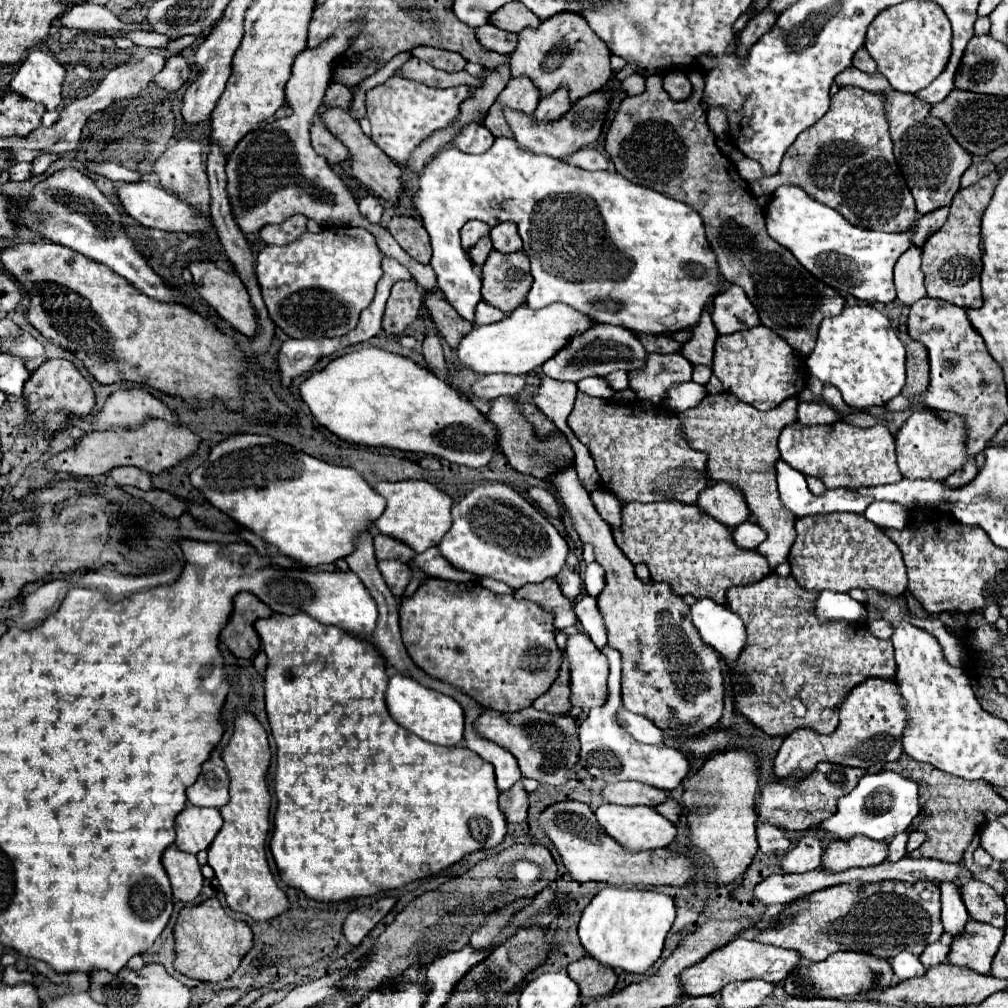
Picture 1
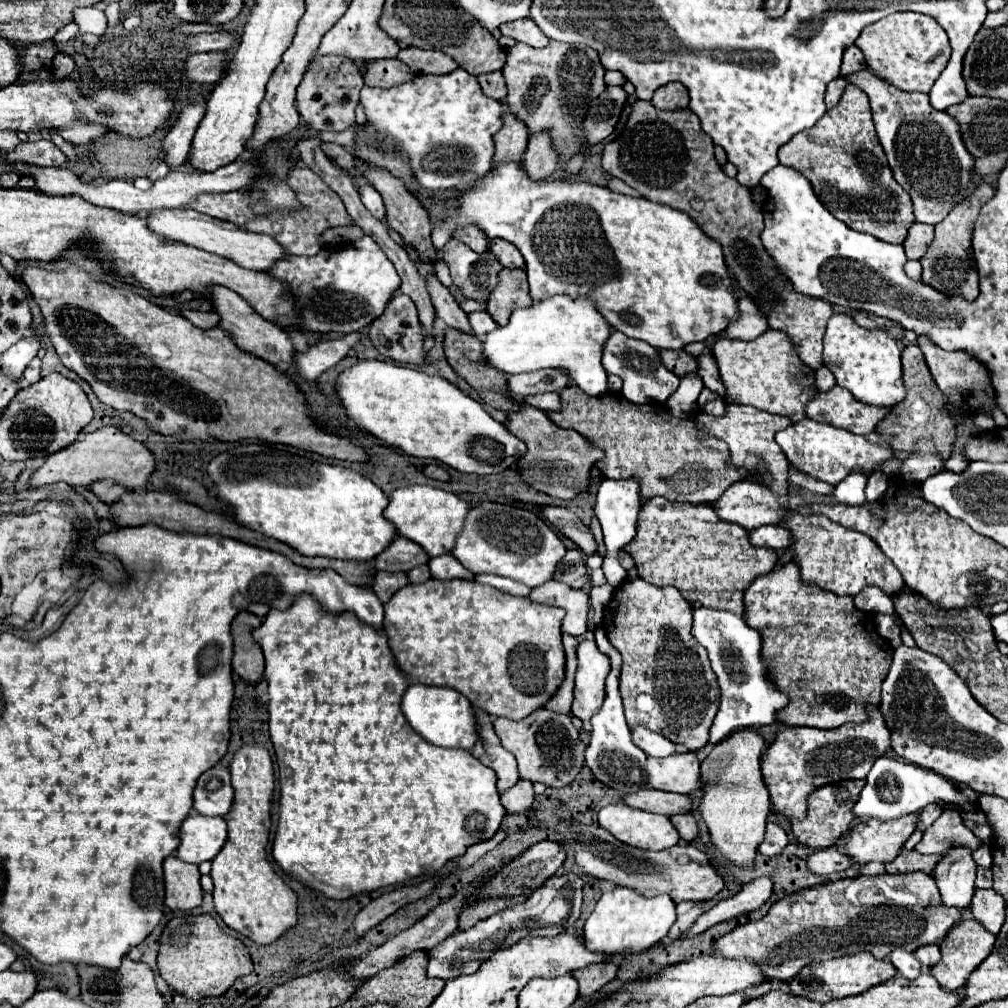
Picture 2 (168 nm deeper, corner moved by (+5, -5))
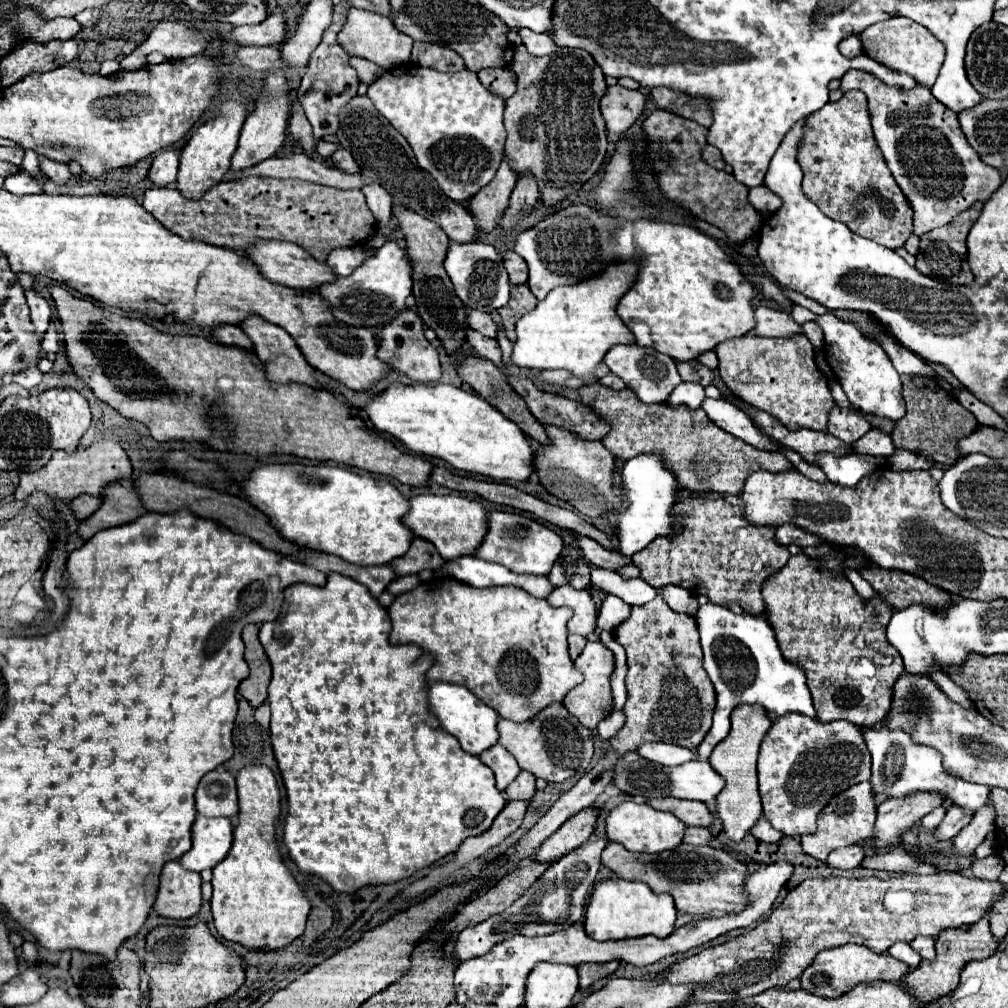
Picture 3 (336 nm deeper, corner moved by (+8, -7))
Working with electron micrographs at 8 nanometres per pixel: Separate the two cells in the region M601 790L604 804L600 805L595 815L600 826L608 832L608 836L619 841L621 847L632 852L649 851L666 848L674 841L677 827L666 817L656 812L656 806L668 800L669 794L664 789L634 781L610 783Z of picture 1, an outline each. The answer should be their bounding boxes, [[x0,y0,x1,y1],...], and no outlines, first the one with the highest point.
[[601,781,669,807],[595,802,677,852]]

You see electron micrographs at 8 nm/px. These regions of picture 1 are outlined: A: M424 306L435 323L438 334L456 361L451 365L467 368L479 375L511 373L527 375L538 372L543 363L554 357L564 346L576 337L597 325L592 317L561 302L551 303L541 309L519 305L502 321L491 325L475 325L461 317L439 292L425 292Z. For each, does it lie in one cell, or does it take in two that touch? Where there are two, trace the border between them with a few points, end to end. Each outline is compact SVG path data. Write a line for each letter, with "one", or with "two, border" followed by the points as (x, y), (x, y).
A: two, border (476, 325), (459, 341), (451, 353)

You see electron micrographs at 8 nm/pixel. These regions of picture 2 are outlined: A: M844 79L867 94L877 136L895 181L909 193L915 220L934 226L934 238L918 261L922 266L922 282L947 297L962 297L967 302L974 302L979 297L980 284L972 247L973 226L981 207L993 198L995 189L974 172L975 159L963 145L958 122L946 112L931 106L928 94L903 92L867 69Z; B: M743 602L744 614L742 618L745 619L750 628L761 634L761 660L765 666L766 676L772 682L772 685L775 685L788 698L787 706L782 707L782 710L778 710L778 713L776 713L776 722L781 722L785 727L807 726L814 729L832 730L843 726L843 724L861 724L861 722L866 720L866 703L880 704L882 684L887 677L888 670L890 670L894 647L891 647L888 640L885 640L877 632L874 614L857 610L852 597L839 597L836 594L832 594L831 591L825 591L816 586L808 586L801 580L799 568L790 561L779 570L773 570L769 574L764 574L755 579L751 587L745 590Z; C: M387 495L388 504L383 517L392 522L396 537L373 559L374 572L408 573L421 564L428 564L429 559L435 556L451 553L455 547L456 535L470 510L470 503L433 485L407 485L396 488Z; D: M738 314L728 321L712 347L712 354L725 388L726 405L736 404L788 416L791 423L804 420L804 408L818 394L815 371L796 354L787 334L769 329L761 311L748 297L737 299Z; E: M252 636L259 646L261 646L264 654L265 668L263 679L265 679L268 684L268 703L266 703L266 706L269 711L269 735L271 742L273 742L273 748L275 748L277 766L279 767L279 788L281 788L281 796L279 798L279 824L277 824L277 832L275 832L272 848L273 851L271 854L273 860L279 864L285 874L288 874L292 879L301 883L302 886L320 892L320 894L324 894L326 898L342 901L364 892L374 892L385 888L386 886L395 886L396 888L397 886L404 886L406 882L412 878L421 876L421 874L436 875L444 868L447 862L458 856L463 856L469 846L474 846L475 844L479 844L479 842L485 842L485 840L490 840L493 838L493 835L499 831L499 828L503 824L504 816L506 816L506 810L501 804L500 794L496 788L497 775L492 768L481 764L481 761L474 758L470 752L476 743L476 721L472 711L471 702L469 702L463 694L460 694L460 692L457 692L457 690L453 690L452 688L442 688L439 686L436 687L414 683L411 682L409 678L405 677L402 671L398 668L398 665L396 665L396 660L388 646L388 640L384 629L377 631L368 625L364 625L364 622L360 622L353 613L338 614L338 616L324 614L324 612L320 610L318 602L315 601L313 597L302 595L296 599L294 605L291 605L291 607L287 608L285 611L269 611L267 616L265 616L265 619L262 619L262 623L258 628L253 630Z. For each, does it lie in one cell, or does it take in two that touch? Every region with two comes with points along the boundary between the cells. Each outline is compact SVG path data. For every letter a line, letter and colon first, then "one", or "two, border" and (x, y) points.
A: two, border (982, 180), (958, 203), (934, 226)
B: one
C: two, border (396, 535), (401, 535), (414, 541), (429, 558)
D: two, border (768, 329), (750, 340), (735, 339), (721, 335)
E: two, border (411, 682), (399, 699), (399, 711), (407, 724), (421, 738), (434, 745), (469, 751)

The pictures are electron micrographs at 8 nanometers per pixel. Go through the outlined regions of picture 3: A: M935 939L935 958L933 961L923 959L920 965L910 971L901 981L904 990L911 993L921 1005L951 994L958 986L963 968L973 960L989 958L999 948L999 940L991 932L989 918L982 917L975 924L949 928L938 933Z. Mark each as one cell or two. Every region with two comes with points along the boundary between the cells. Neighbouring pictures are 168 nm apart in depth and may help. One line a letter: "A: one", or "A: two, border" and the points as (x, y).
A: one

